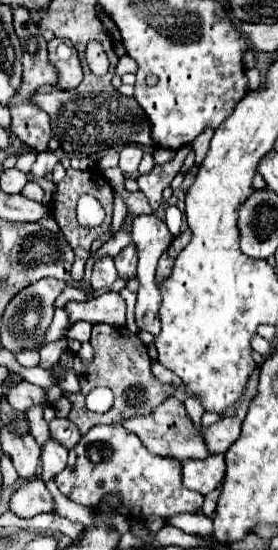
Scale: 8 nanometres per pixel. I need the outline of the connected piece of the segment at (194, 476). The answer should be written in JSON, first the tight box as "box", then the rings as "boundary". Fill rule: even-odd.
{"box":[182,454,226,494],"boundary":[[[210,454],[206,460],[186,460],[182,468],[182,482],[186,488],[200,494],[212,492],[224,478],[226,464],[222,454]]]}

